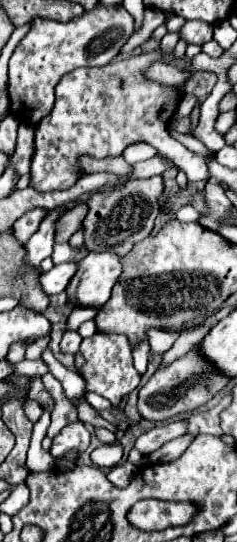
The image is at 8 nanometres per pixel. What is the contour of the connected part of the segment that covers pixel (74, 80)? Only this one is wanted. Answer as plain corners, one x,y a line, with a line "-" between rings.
155,49
133,55
129,59
113,61
105,67
75,69
63,75
55,87
53,111
35,127
31,187
43,192
69,189
83,175
79,169
79,157
117,157
125,151
125,147
139,141
153,145
161,155
169,157
187,175
189,181
209,179
207,161
213,159
215,153
197,155
169,135
169,121
185,95
185,83
163,85
147,79
145,73
155,61
175,65
179,69
187,69
187,65
191,65
187,57
177,59
173,51
161,53
161,49

